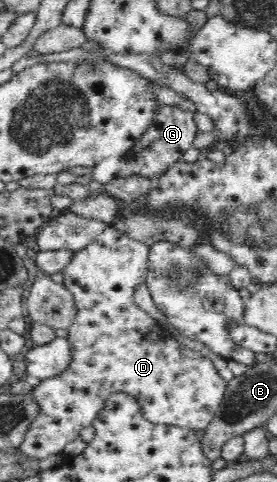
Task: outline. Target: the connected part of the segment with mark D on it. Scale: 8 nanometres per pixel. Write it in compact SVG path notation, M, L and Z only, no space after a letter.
M108 225L106 229L100 233L100 237L98 237L96 241L73 254L72 260L68 262L67 267L62 273L64 276L63 285L74 296L76 309L78 310L76 319L74 319L72 325L68 327L68 339L73 346L73 359L66 371L63 371L60 375L56 375L56 377L41 380L40 383L33 388L32 394L34 394L34 398L38 400L40 415L36 417L36 421L32 423L32 429L26 434L26 441L24 441L22 445L19 445L20 451L24 452L24 454L34 456L34 458L44 459L50 455L62 453L64 446L67 443L80 437L79 435L82 429L89 425L93 425L93 421L101 410L104 400L107 398L107 395L110 395L112 392L128 392L128 394L136 396L138 402L140 402L141 411L144 412L144 416L146 416L148 420L152 420L154 423L172 424L192 430L205 430L208 427L208 424L215 418L216 412L224 401L227 382L220 376L220 373L218 373L216 367L214 367L214 363L205 361L200 353L196 353L193 350L190 351L190 349L182 347L182 345L180 345L175 339L171 339L170 336L168 337L163 326L153 319L146 311L142 310L142 308L136 304L136 301L134 301L134 293L136 293L136 289L138 289L140 285L144 285L144 283L147 284L149 271L151 269L151 265L148 264L150 256L150 246L129 237L111 225Z

